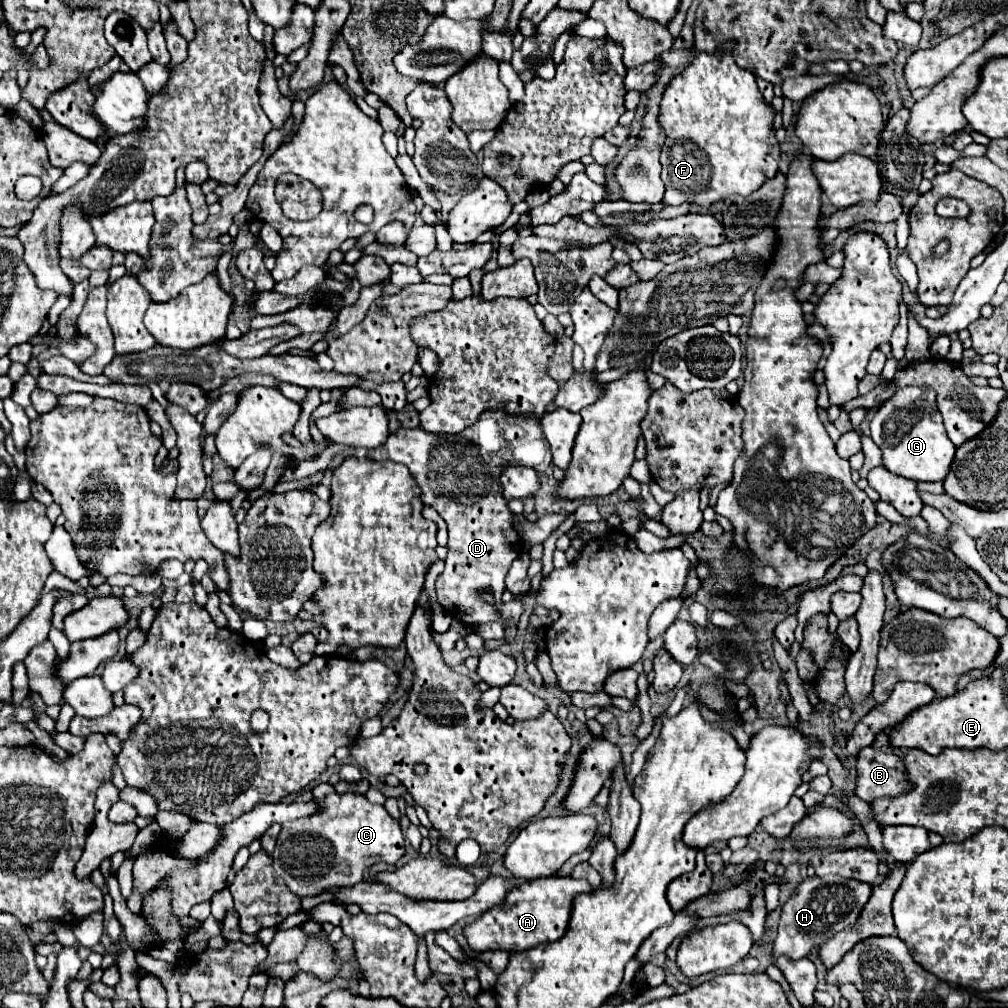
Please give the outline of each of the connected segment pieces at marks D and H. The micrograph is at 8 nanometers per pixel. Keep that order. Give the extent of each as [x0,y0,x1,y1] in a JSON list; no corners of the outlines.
[[369,410,551,626],[773,876,871,966]]

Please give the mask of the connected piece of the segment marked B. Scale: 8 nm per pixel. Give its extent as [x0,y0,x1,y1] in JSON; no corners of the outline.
[855,748,909,802]

